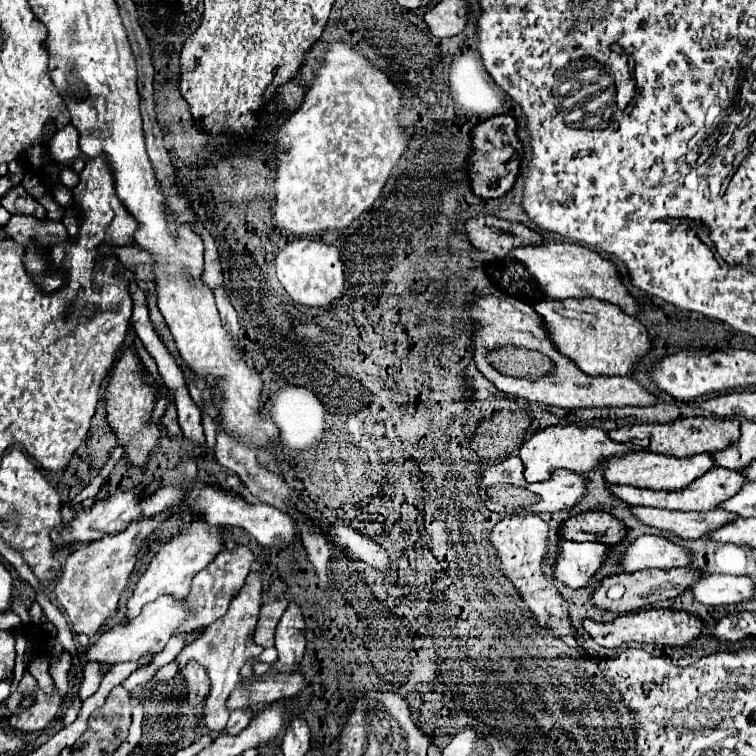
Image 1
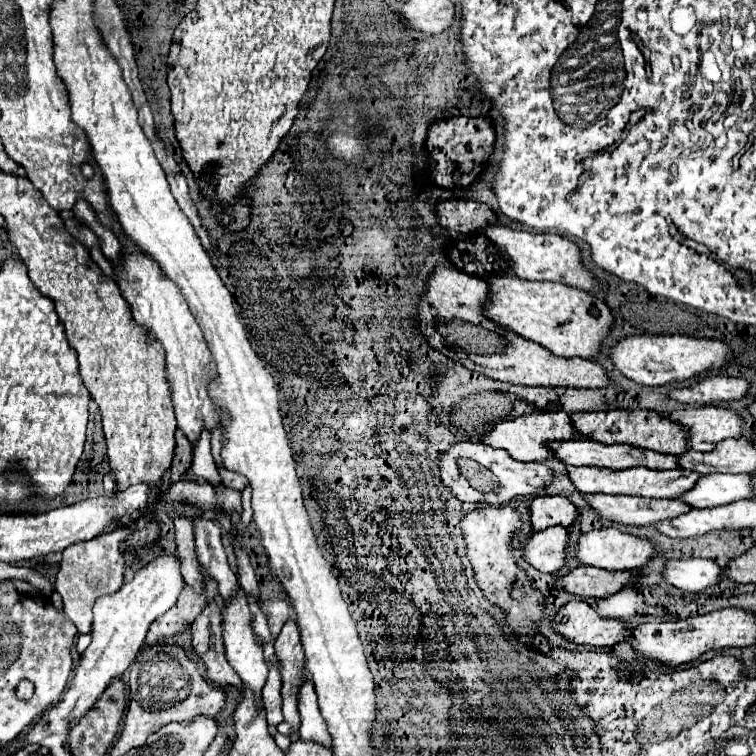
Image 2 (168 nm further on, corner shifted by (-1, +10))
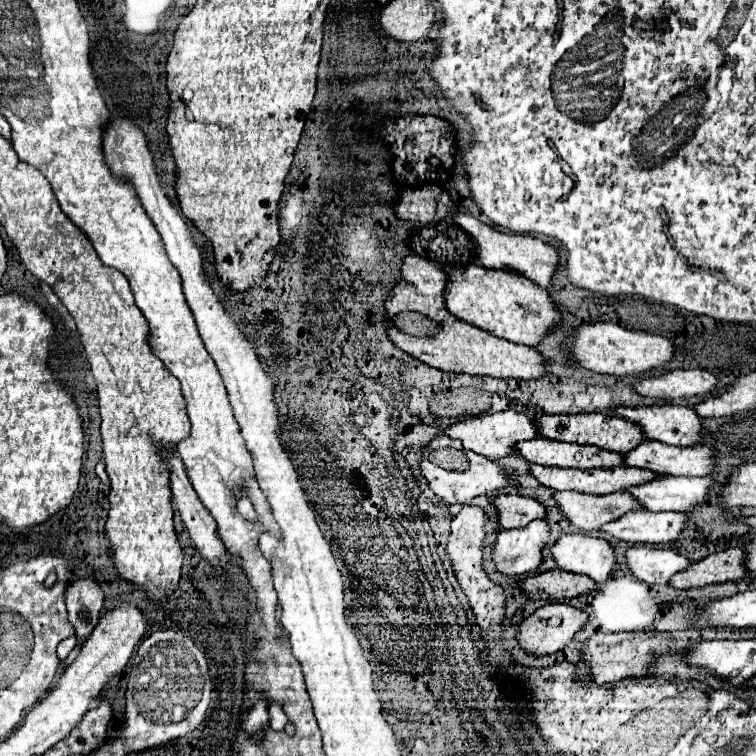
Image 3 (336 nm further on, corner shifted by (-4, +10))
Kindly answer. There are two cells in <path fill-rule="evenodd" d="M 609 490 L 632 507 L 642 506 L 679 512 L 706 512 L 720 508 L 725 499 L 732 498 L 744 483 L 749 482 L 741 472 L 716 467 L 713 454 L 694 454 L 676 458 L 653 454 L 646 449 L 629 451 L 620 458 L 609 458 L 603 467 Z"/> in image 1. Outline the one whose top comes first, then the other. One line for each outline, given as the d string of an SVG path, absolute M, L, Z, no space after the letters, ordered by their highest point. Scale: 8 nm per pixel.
M646 449L629 451L620 458L609 458L602 467L604 478L609 485L620 484L657 491L684 490L684 487L690 486L692 482L701 478L701 475L706 474L712 468L716 468L716 462L713 454L710 453L694 454L694 456L679 459L665 456L665 454L653 454Z
M716 467L712 468L712 470L708 471L706 474L701 475L701 478L697 478L690 486L684 487L684 490L657 491L620 484L609 485L609 490L616 498L628 502L632 507L642 506L679 512L706 512L708 510L720 508L721 503L725 502L725 499L732 498L737 491L740 491L741 486L744 486L744 483L747 482L749 481L743 477L741 472Z

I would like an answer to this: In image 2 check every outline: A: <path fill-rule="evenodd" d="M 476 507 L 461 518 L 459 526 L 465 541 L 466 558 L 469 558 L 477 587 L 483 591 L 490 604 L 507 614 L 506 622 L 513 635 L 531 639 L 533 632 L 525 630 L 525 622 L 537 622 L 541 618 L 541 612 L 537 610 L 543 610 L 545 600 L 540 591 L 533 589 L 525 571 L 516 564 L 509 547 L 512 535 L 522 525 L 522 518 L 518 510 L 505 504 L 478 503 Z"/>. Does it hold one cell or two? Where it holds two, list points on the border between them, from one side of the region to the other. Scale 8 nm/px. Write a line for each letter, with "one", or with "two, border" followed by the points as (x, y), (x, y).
A: one

